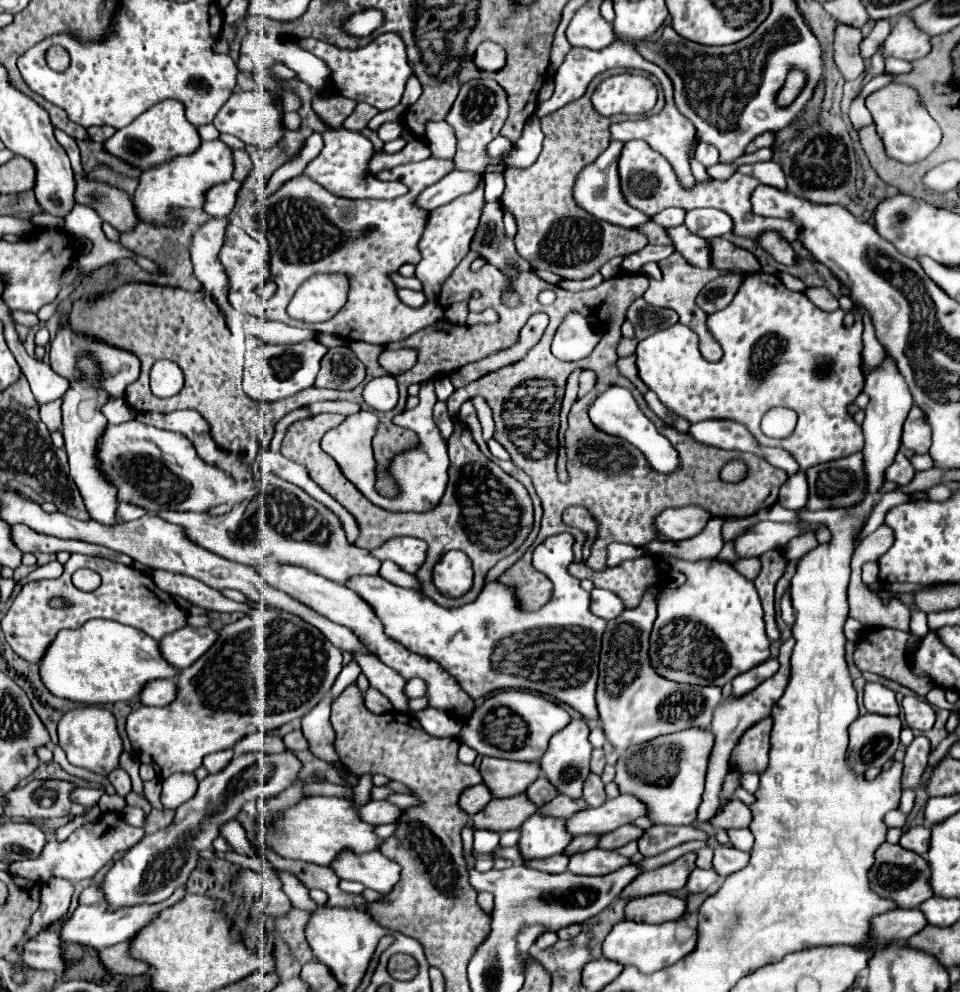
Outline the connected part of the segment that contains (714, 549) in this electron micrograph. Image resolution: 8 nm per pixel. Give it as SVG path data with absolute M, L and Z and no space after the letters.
M711 518L709 524L705 526L705 530L689 540L681 540L681 542L657 542L657 540L653 540L651 544L645 546L645 552L653 554L653 556L663 552L663 554L673 554L673 556L687 558L687 560L713 558L723 548L723 540L721 540L723 522L725 522L723 518Z

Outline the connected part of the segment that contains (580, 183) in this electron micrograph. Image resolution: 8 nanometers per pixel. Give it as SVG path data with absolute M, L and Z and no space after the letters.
M613 140L609 144L609 148L593 164L589 164L577 176L577 182L575 182L575 200L577 200L577 204L581 208L587 208L587 212L593 214L599 220L607 220L611 224L625 226L625 228L637 228L637 226L649 222L651 216L645 216L637 208L629 206L627 200L625 200L625 196L623 196L623 192L621 192L621 186L619 186L619 150L623 150L623 142Z

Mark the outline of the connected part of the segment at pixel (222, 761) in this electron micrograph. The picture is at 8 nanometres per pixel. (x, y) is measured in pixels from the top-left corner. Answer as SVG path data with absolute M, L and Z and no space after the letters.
M231 750L215 752L215 754L211 754L211 756L205 756L203 766L207 768L207 772L209 772L209 774L215 774L215 772L219 772L221 768L225 768L225 766L227 766L227 762L231 760L231 756L233 756L233 752L231 752Z

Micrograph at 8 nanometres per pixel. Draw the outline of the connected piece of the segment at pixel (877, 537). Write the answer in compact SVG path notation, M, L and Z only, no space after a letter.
M881 524L873 534L869 534L853 552L851 559L851 582L849 586L865 586L861 582L861 566L869 560L879 560L893 544L893 530L887 524Z

